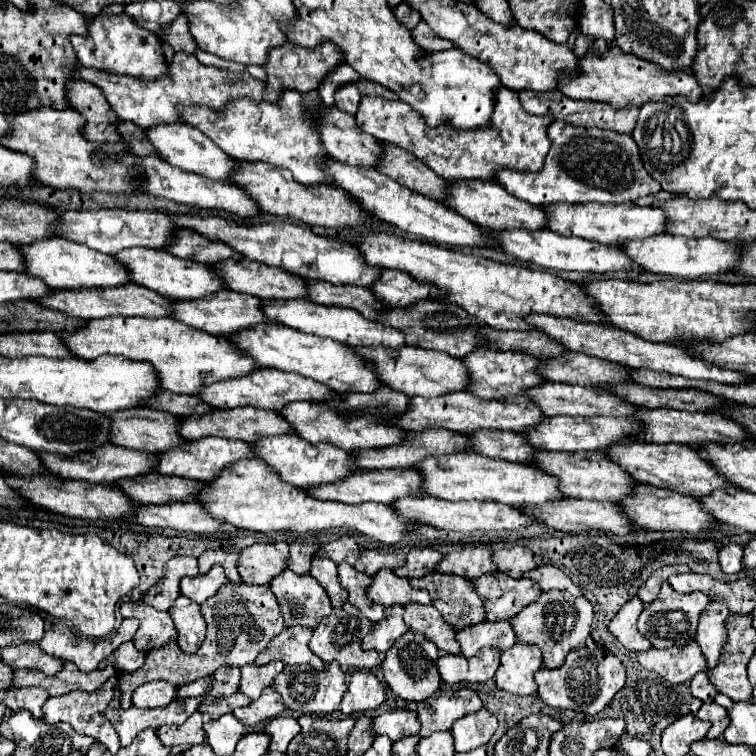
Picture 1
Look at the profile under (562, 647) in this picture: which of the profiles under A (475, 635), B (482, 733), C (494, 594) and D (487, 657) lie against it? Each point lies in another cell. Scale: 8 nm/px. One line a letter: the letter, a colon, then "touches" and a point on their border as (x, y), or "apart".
A: touches (513, 630)
B: apart
C: touches (526, 606)
D: apart

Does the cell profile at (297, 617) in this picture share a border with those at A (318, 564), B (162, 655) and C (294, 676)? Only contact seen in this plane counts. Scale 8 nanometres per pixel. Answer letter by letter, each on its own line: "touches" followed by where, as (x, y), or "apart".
A: touches (323, 588)
B: touches (278, 605)
C: apart

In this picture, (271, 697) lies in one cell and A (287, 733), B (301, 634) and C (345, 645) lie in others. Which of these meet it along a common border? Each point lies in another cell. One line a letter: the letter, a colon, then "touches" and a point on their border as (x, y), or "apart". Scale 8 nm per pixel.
A: touches (270, 720)
B: apart
C: apart

